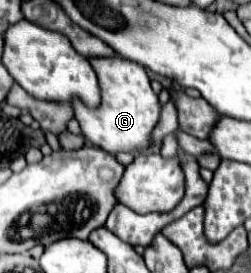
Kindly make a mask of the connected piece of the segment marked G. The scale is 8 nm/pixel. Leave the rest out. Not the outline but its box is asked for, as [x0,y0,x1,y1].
[73,56,161,154]

